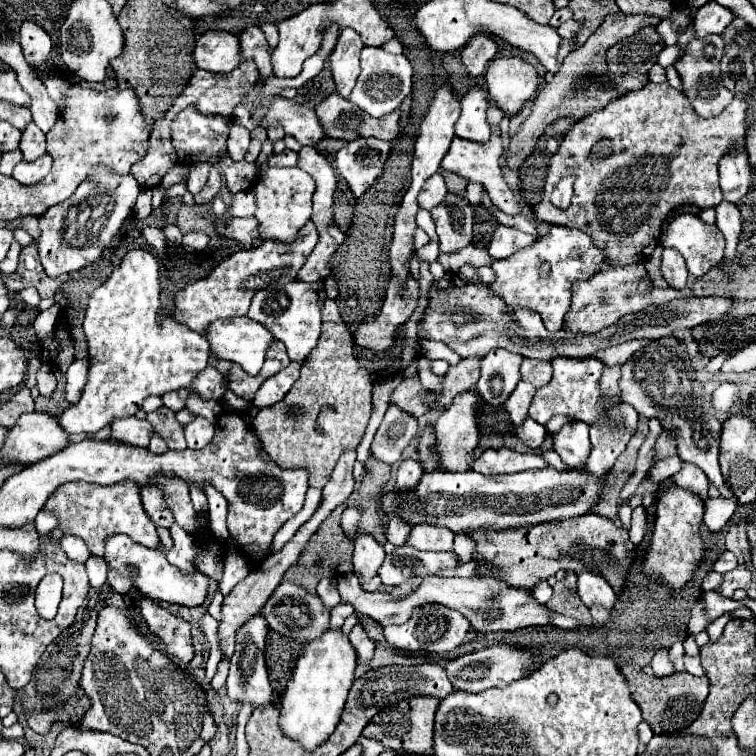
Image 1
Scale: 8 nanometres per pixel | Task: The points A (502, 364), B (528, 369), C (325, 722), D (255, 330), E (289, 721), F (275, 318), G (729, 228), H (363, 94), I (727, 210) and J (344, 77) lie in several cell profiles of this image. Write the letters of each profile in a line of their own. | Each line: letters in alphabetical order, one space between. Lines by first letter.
A
B
C E
D
F
G I
H
J

